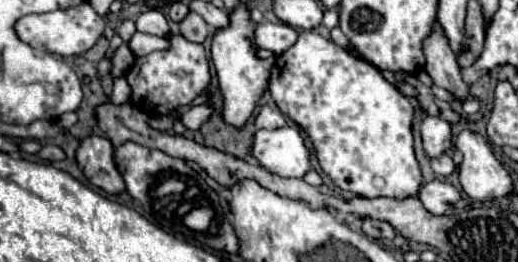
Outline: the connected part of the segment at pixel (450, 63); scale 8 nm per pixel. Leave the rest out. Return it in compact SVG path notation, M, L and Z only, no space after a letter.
M435 23L431 37L427 37L427 41L423 43L423 49L425 49L425 57L427 57L425 69L427 69L429 77L435 81L435 85L447 89L463 103L469 101L471 99L469 85L463 81L457 57L451 51L451 47L447 45L447 39L443 37L437 23Z

